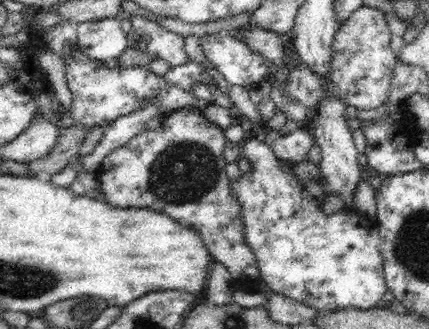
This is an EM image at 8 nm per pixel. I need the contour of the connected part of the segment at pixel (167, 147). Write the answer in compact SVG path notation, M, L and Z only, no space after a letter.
M184 105L164 117L160 128L140 131L124 147L110 153L96 175L104 192L103 199L108 205L116 209L156 209L182 226L192 226L200 234L211 256L228 268L236 283L247 286L254 283L260 272L256 254L244 241L240 202L234 198L232 181L226 174L227 162L223 157L226 142L224 129L208 121L199 108Z

